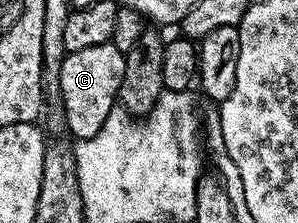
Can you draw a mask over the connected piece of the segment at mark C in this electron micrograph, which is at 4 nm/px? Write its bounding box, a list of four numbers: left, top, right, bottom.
[59,42,125,140]

